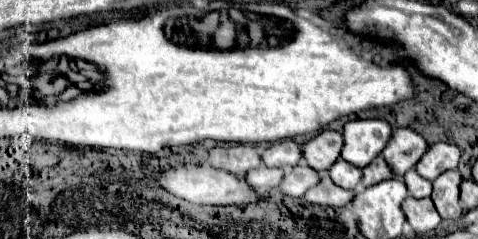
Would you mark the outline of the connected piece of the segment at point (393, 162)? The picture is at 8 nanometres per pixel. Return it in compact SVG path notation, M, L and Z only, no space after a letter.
M396 129L392 131L392 137L382 155L396 175L404 175L418 163L426 149L428 143L420 133L416 133L414 129Z

